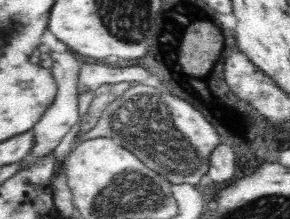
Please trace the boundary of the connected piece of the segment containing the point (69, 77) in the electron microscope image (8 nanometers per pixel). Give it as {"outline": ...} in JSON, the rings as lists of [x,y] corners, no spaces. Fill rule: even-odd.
{"outline":[[[70,51],[63,53],[51,52],[51,57],[53,58],[54,64],[53,69],[50,70],[55,78],[55,83],[57,84],[55,97],[51,106],[46,109],[45,114],[39,119],[39,122],[35,124],[31,131],[34,134],[33,147],[29,149],[29,153],[17,163],[21,171],[27,171],[31,169],[35,163],[40,159],[43,159],[46,155],[53,153],[53,150],[59,142],[71,131],[73,125],[77,124],[80,119],[79,113],[79,101],[78,101],[78,75],[80,70],[80,61],[75,54]]]}

